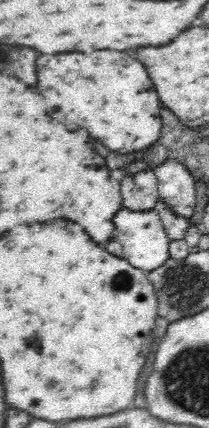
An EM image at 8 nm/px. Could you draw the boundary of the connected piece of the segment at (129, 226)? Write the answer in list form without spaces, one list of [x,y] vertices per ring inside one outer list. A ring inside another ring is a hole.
[[[122,204],[114,215],[113,224],[115,229],[112,238],[118,240],[123,246],[122,256],[132,265],[148,272],[165,263],[165,260],[169,257],[168,248],[170,246],[168,244],[171,240],[159,214],[154,209],[138,210]]]

